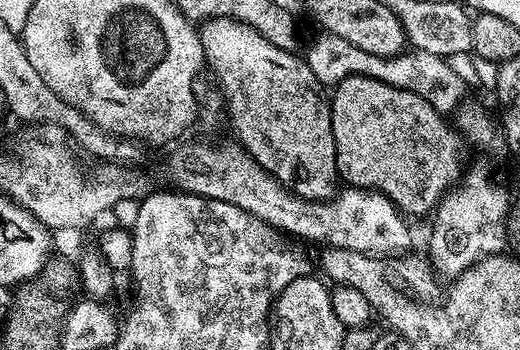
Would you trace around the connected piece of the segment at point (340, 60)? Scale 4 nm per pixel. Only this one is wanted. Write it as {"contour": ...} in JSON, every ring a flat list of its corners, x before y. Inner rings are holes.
{"contour":[[322,33,319,36,309,52,306,52,305,59,309,70,312,71,320,85,334,86,349,76,371,77,397,89,405,89,417,94,418,97,429,102,435,110,444,114,452,113,464,99,463,94,467,91,467,85,450,69,444,57,417,49,410,49,388,57,375,55,361,50,360,47,346,42,343,38,337,38,336,35]]}

